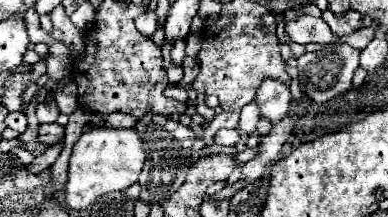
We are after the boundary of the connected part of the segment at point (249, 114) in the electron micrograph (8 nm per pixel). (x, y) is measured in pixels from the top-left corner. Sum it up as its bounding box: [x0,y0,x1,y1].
[240,102,260,136]

